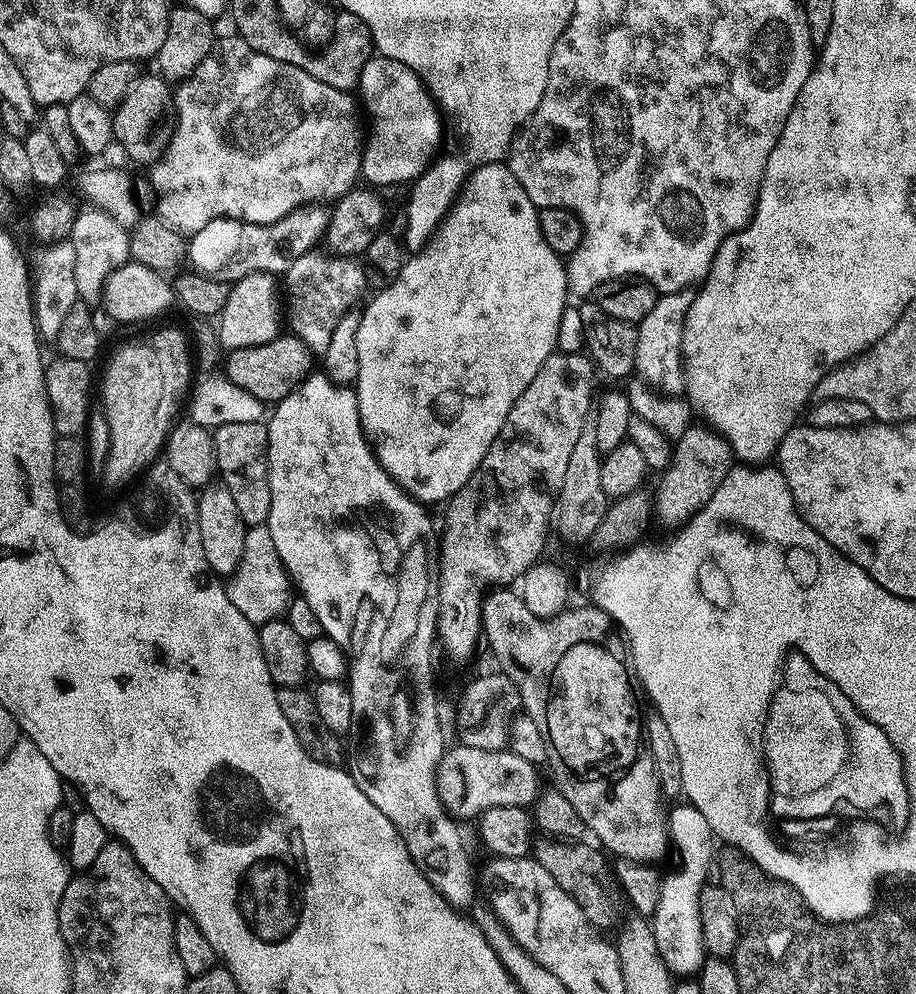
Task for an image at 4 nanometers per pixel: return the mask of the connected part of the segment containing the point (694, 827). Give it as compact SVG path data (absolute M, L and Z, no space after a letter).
M681 802L669 816L667 813L666 823L674 852L680 855L680 869L673 876L663 877L658 910L650 917L650 923L658 954L666 962L669 972L680 978L692 978L703 968L706 959L702 918L696 903L700 901L700 878L707 874L708 866L714 862L714 837L710 822L706 822L702 815L702 808L687 802Z

